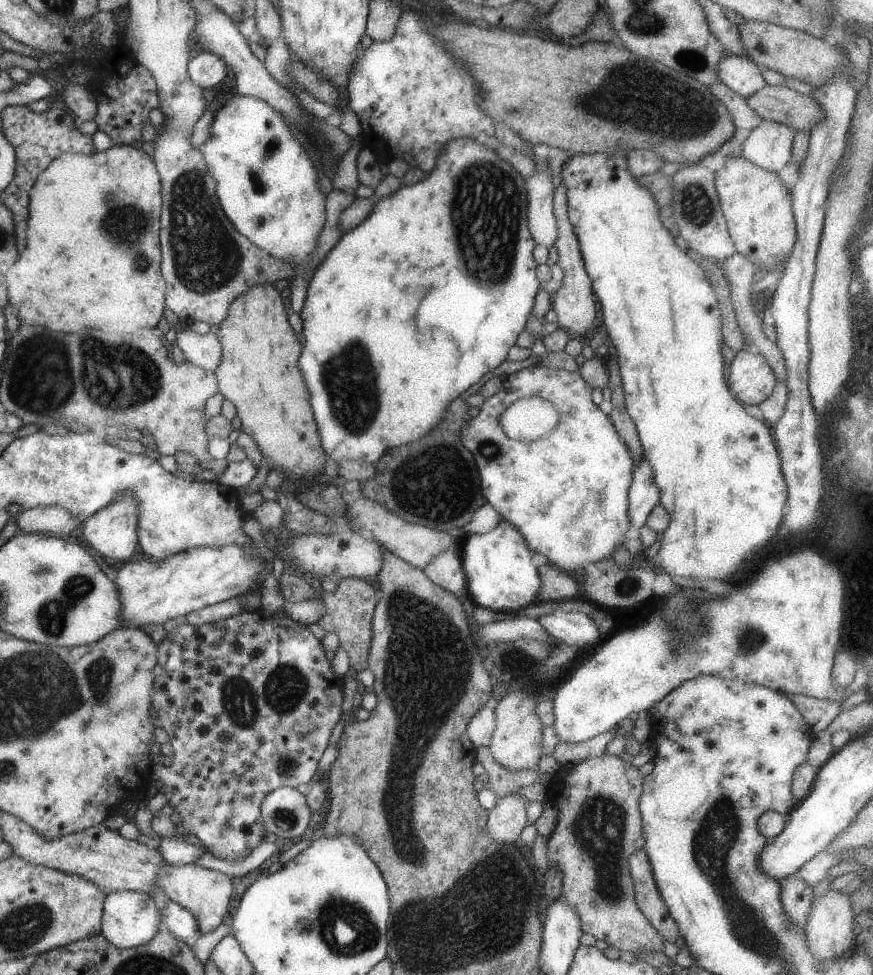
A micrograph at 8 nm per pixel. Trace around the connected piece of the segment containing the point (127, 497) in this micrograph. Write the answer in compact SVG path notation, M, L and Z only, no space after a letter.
M130 492L118 496L112 504L92 514L81 523L80 528L82 540L88 542L88 546L95 555L106 561L120 560L124 564L124 560L128 561L139 555L138 502Z

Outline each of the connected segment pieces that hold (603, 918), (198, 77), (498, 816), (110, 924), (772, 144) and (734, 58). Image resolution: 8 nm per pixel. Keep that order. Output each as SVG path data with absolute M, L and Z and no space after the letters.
M605 752L578 764L562 765L548 787L545 799L558 810L556 826L550 833L546 846L549 866L556 866L556 870L562 874L560 897L576 910L584 933L604 940L609 948L626 950L635 955L642 952L661 952L665 944L661 934L636 904L634 881L630 876L630 857L632 853L642 849L645 843L639 807L644 777L638 767L624 762L621 756Z
M208 50L200 52L198 56L189 60L187 68L191 81L203 89L213 89L216 84L222 82L226 77L227 69L224 58Z
M508 794L497 798L486 824L490 838L496 842L513 844L528 823L526 816L528 804L529 801L520 794Z
M134 890L107 893L101 920L100 934L119 949L136 948L148 944L161 928L162 916L152 897Z
M762 120L741 145L742 157L756 166L778 173L792 160L795 134L786 124Z
M727 53L718 64L720 80L745 99L767 85L763 70L752 59L732 53Z

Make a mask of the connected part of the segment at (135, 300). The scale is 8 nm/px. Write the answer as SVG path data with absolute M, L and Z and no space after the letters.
M115 145L104 151L96 151L92 154L82 154L82 153L64 153L58 158L55 158L42 174L40 174L38 180L35 182L34 188L31 190L31 202L32 202L32 222L28 222L27 228L27 248L24 249L22 254L19 254L19 260L15 262L14 267L10 270L10 275L7 282L10 284L10 301L7 306L12 308L12 312L16 314L18 320L22 323L22 320L30 326L42 326L42 328L48 328L48 330L58 331L58 332L78 332L78 330L98 330L98 332L106 332L106 334L117 334L118 332L124 332L124 334L130 334L134 332L136 328L148 328L156 329L160 324L160 320L163 319L163 314L167 308L164 304L164 280L160 276L160 206L162 206L162 188L161 180L156 168L156 162L151 158L145 151L142 150L140 145Z

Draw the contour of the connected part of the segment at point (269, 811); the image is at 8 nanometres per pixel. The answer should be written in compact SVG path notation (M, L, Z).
M280 786L262 798L260 814L266 832L294 840L302 836L312 816L306 796L296 787Z

